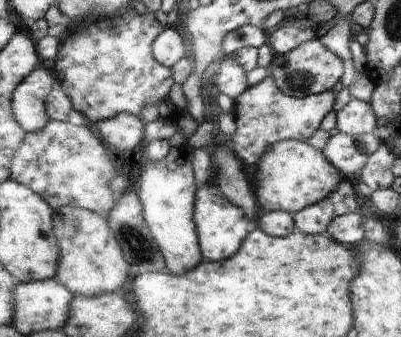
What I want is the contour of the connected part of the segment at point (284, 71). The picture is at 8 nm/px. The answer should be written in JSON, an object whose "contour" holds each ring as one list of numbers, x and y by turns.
{"contour":[[318,34,289,53,275,54,268,68,269,75,277,82,277,89,294,98,304,98,332,90,342,77,342,71,342,61,320,43]]}

